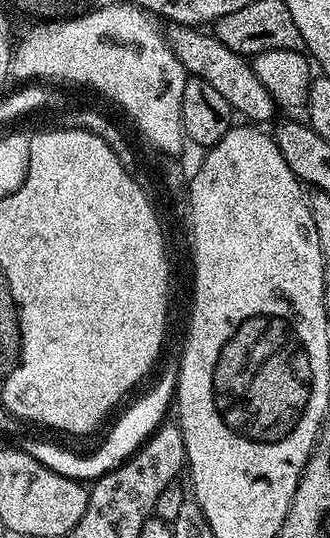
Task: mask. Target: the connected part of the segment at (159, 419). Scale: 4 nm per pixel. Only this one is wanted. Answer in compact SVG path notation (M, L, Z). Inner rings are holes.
M141 396L138 398L142 401L142 408L134 408L134 420L126 420L126 424L120 424L114 420L118 426L118 432L114 433L114 440L104 440L101 445L102 449L99 452L94 452L91 456L77 456L74 452L69 452L66 448L61 448L58 444L53 444L50 440L30 440L24 444L24 450L32 458L36 458L36 462L40 462L44 466L48 466L48 470L56 470L56 474L64 474L73 480L81 480L83 482L93 482L99 478L105 477L106 473L115 471L119 467L118 463L125 461L130 453L139 447L140 442L145 442L154 435L156 429L163 423L164 417L162 415L168 412L171 403L166 401L166 396L154 396L154 400L143 400Z

